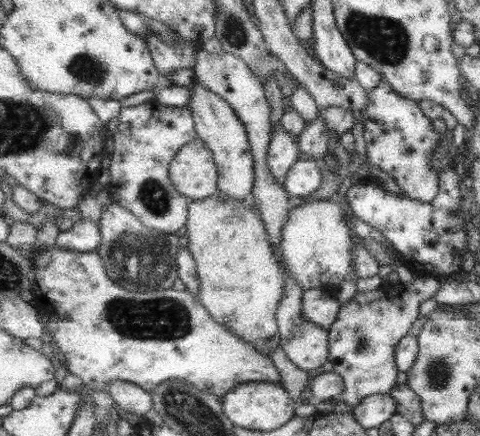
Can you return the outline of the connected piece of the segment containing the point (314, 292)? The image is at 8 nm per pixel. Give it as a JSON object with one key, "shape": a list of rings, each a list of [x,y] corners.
{"shape":[[[318,288],[305,291],[303,297],[304,314],[312,322],[328,328],[339,316],[340,304],[336,296]]]}

